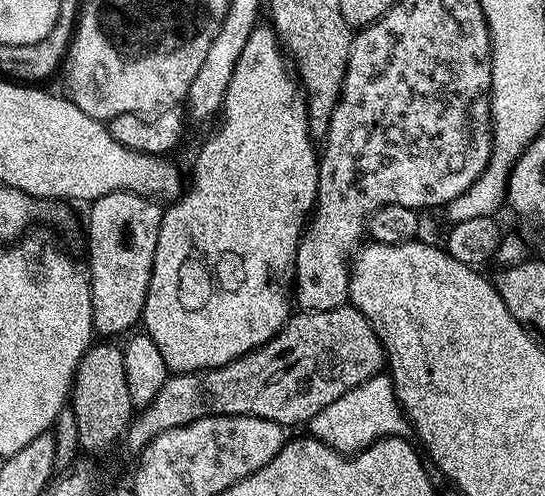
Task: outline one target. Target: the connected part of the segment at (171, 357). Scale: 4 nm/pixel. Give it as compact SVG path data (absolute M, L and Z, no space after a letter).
M258 26L247 38L247 46L243 46L243 54L239 54L239 62L235 62L235 74L231 74L231 86L227 86L225 102L221 105L219 121L221 125L213 132L213 137L197 152L197 161L193 164L193 181L188 181L182 195L168 205L161 214L159 226L159 242L155 246L155 262L151 282L147 290L145 308L141 312L141 320L145 328L144 335L149 336L159 346L159 354L163 354L163 362L169 367L170 373L200 372L206 368L218 368L232 360L238 360L249 352L254 352L262 344L266 344L272 336L276 336L289 320L291 309L295 304L295 266L297 265L297 244L301 241L301 233L307 224L307 217L312 213L317 202L317 170L319 152L313 144L314 137L309 135L309 107L305 105L305 93L290 65L286 53L276 32L269 26Z

